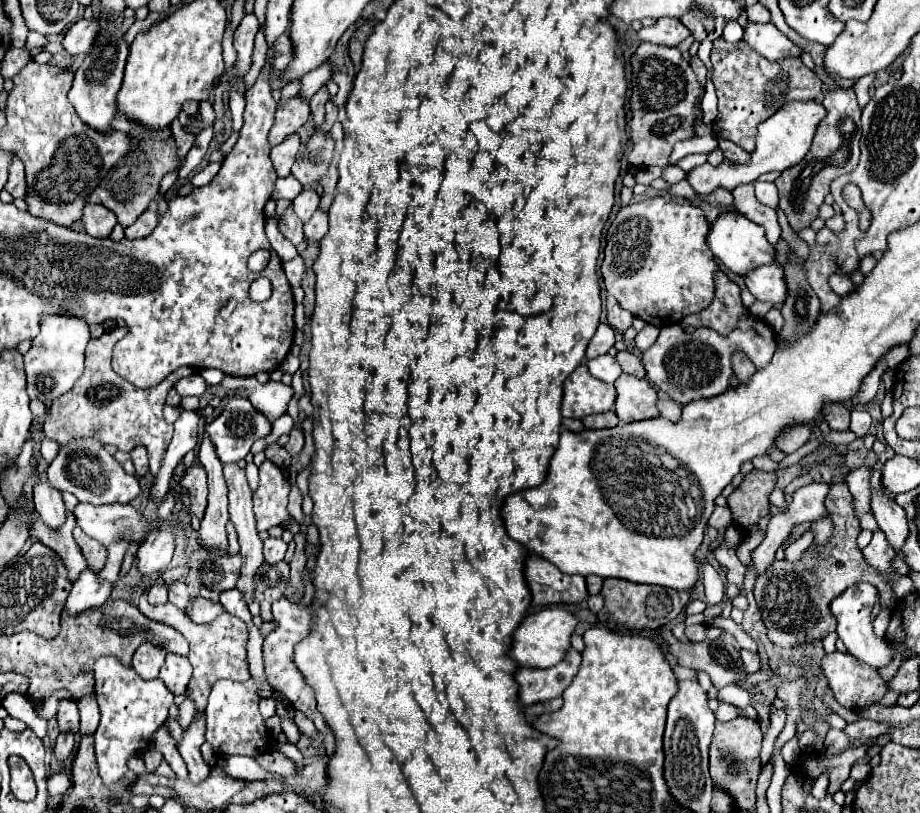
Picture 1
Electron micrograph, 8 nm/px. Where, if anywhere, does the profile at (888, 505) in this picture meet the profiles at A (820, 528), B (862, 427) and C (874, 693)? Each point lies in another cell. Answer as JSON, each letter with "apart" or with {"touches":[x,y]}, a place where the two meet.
{"A":"apart","B":"apart","C":"apart"}

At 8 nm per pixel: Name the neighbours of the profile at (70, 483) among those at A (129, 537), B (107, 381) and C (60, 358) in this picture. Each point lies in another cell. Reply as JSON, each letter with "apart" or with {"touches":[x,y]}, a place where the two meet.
{"A":{"touches":[103,504]},"B":{"touches":[84,439]},"C":"apart"}

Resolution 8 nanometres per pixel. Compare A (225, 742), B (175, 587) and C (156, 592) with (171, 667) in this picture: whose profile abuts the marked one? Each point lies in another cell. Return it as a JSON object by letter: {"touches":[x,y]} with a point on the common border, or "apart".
{"A":"apart","B":"apart","C":"apart"}

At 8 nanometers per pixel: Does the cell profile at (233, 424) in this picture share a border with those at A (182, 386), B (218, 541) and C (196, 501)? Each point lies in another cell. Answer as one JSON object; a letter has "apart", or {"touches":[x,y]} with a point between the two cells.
{"A":"apart","B":{"touches":[215,449]},"C":"apart"}

